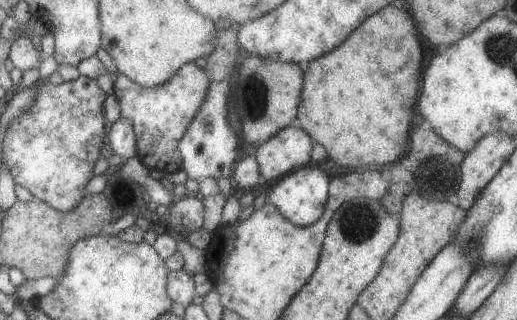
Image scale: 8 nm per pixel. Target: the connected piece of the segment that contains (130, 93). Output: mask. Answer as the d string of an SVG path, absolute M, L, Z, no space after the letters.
M194 62L184 63L164 84L158 87L140 86L123 74L115 73L112 90L120 105L120 117L132 123L136 133L136 156L155 176L160 172L181 169L176 145L205 99L210 79Z

